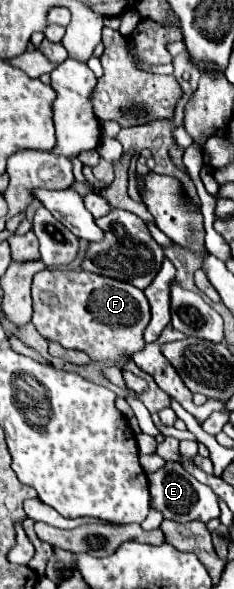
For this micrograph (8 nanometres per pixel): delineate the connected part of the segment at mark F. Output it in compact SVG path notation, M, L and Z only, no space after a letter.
M43 270L33 278L33 324L39 334L47 340L59 342L63 348L81 350L91 360L97 362L125 362L129 356L145 348L143 332L151 320L151 308L143 294L143 290L131 286L129 282L121 282L115 278L107 278L103 274L93 274L85 270Z

